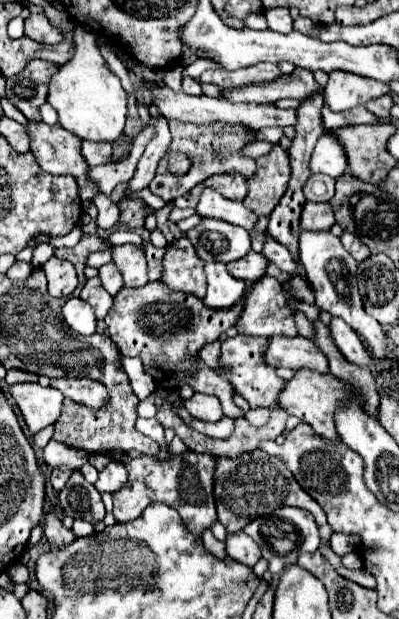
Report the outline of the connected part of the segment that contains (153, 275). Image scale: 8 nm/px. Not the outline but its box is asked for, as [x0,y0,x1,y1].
[141,228,166,281]

